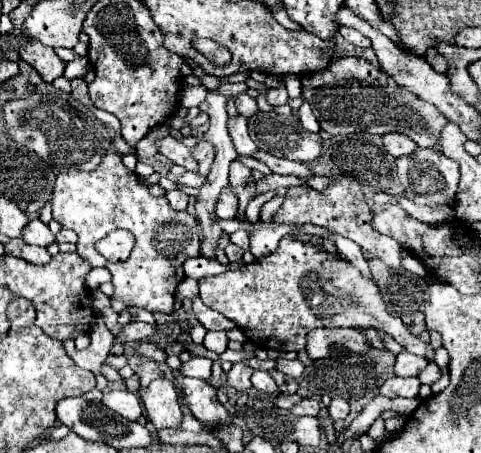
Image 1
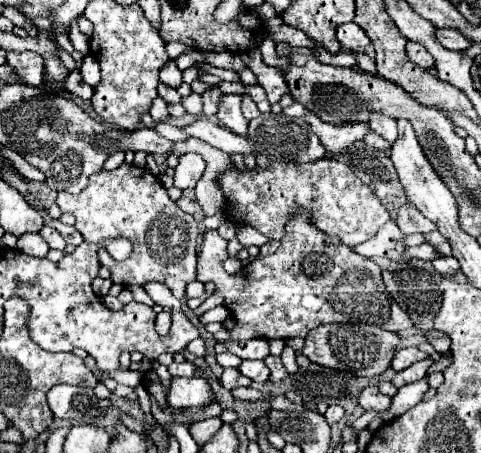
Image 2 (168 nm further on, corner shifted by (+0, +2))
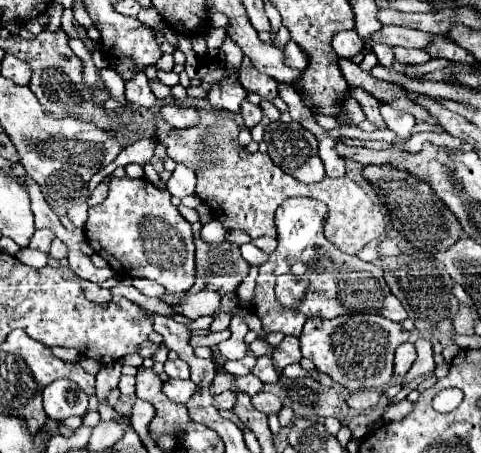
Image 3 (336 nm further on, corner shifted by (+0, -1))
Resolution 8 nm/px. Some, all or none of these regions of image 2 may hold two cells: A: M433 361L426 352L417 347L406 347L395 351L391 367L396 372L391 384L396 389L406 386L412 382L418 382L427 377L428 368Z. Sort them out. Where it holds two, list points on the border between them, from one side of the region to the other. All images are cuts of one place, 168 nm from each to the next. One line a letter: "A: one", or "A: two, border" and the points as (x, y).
A: two, border (428, 357), (412, 363), (396, 372)

